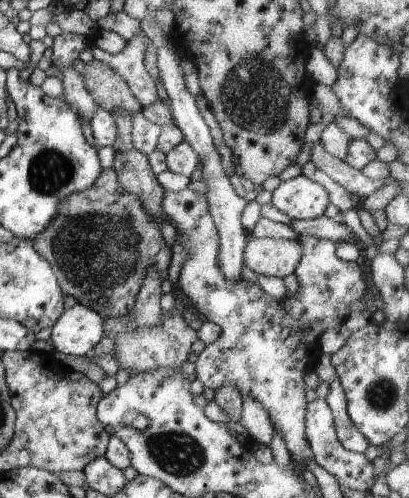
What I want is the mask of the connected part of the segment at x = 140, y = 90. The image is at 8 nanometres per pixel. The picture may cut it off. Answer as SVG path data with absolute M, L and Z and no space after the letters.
M139 33L139 35L135 35L135 37L127 40L125 50L121 51L119 54L106 53L94 45L91 47L94 60L101 61L109 68L112 68L129 85L133 96L139 101L139 103L141 103L142 109L152 105L159 98L159 86L157 86L153 77L151 77L149 71L145 68L144 60L148 57L149 50L147 43L149 43L149 39L147 39L146 36L143 37L143 35Z

